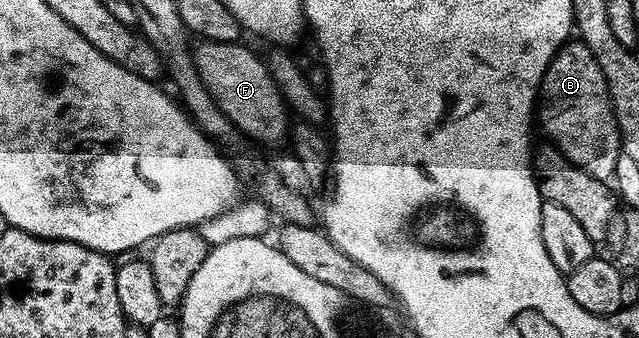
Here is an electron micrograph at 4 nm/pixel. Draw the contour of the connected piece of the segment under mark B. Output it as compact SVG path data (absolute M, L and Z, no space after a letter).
M581 40L564 42L551 63L547 65L545 76L539 85L537 95L537 122L543 125L556 150L560 150L577 168L589 172L597 180L607 182L615 174L621 162L621 139L619 125L615 119L615 109L611 107L611 94L607 90L607 81L601 72L601 64L597 64L597 56L589 52L589 48Z

